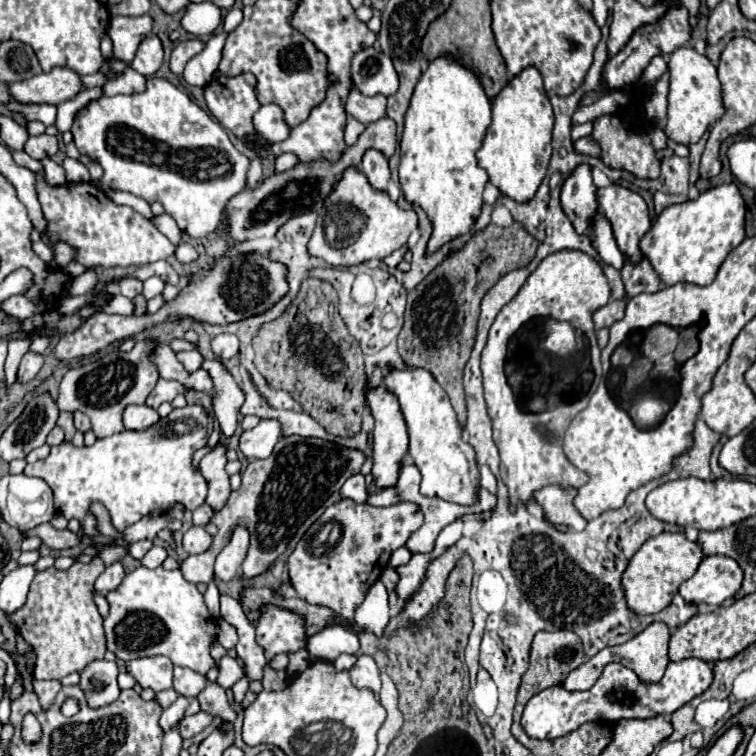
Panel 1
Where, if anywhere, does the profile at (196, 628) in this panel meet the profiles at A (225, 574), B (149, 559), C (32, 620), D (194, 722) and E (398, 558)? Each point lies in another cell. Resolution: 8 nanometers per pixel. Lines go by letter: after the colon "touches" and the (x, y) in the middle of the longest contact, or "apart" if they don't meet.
A: apart
B: touches (149, 567)
C: touches (104, 633)
D: apart
E: apart

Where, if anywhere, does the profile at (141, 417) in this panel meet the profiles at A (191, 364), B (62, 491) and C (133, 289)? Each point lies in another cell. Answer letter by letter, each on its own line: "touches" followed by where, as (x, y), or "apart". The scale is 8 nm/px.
A: apart
B: touches (145, 429)
C: apart

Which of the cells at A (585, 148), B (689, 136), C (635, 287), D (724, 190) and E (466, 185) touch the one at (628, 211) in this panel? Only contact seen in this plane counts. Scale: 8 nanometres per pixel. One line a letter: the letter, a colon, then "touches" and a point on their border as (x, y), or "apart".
A: apart
B: apart
C: touches (632, 262)
D: touches (641, 238)
E: apart

